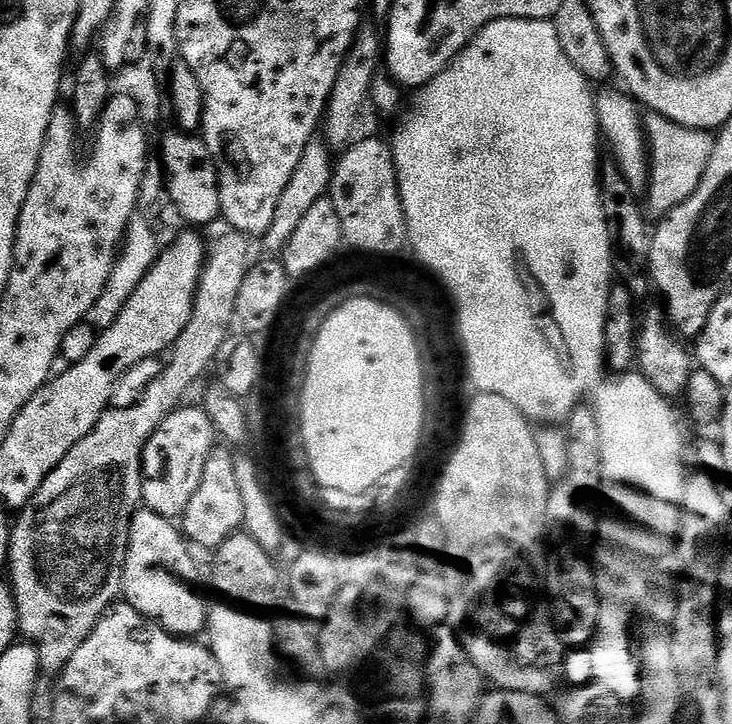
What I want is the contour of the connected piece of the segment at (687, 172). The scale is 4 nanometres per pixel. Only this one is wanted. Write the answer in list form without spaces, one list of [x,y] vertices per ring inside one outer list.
[[[649,111],[643,117],[644,134],[648,142],[648,187],[646,208],[656,218],[663,218],[676,208],[694,190],[698,190],[698,182],[702,182],[702,174],[706,174],[706,166],[710,166],[710,154],[714,154],[716,136],[702,128],[687,128],[681,124]]]

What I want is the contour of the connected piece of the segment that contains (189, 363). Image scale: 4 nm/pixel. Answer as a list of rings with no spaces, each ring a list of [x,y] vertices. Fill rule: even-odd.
[[[225,231],[225,236],[209,247],[204,261],[204,273],[194,298],[194,310],[186,330],[170,349],[172,361],[160,369],[158,378],[146,386],[142,398],[132,408],[109,407],[85,440],[78,442],[66,458],[38,486],[34,498],[26,507],[19,509],[11,525],[12,539],[8,541],[8,562],[6,571],[12,575],[10,587],[16,599],[16,623],[21,637],[34,645],[40,659],[41,673],[58,674],[70,662],[74,650],[90,634],[97,620],[117,599],[124,582],[124,559],[128,553],[128,531],[132,528],[132,517],[136,515],[144,498],[144,447],[154,430],[164,419],[185,403],[184,395],[192,383],[211,369],[216,355],[237,323],[236,307],[238,290],[246,278],[252,256],[253,241],[243,232]]]

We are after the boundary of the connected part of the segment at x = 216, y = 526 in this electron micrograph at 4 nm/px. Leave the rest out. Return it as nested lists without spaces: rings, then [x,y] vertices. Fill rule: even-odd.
[[[214,446],[210,450],[210,454],[206,458],[206,466],[202,470],[202,482],[198,486],[194,498],[190,498],[182,517],[183,535],[193,545],[195,545],[194,543],[201,544],[208,550],[217,548],[225,537],[233,535],[244,523],[242,490],[238,490],[236,456],[231,447],[220,447]]]

